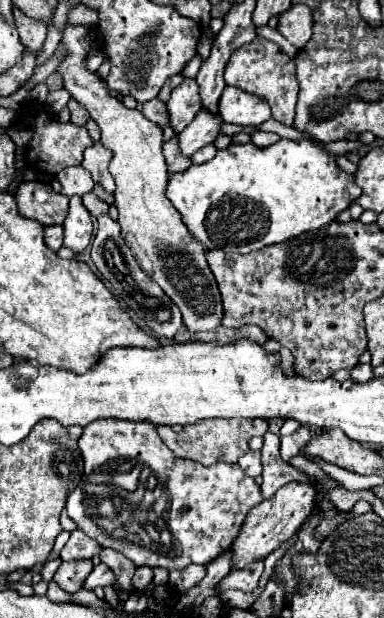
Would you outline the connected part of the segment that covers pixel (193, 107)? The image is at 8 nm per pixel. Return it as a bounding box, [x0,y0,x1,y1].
[168,78,200,132]

